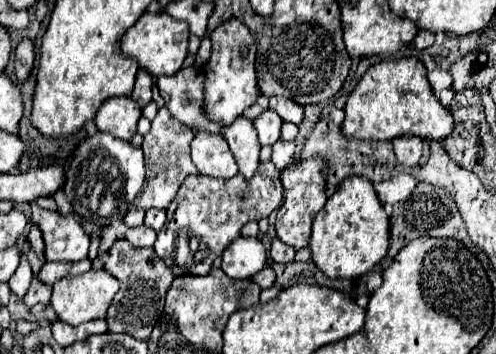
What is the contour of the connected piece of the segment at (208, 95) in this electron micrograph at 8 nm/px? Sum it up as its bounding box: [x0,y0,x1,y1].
[202,19,258,125]

